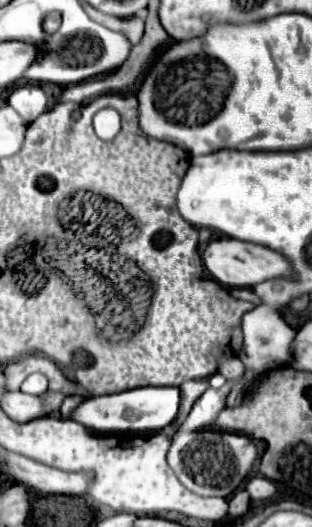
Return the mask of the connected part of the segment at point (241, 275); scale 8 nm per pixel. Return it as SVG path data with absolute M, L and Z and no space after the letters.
M218 238L212 240L204 254L202 254L204 266L208 268L208 272L224 286L228 288L252 288L264 280L272 280L276 276L288 276L292 274L292 268L288 264L288 260L284 260L282 254L266 248L266 246L258 246L252 242L242 242L236 238Z

